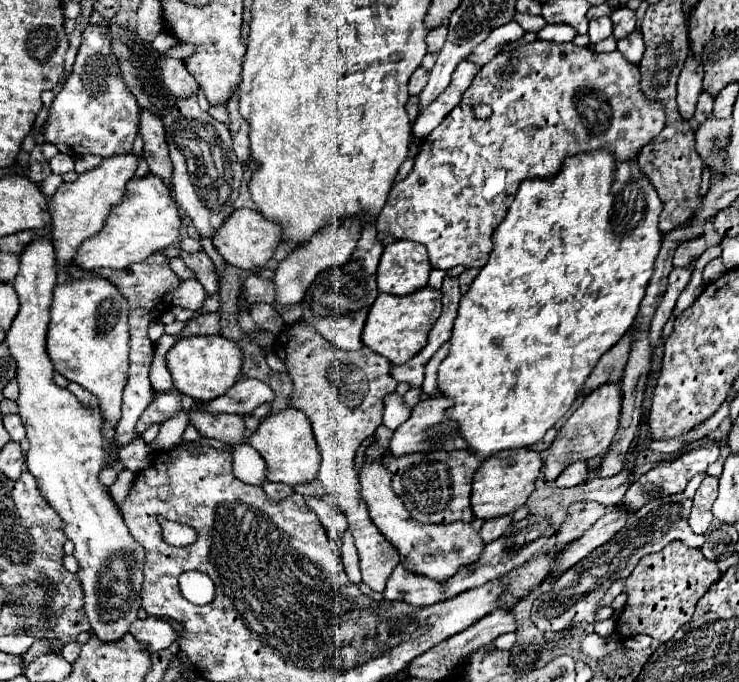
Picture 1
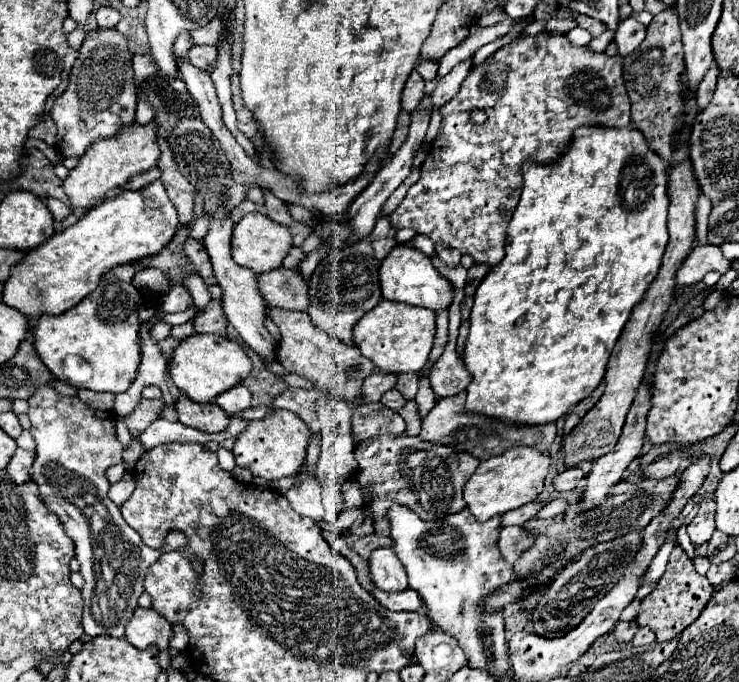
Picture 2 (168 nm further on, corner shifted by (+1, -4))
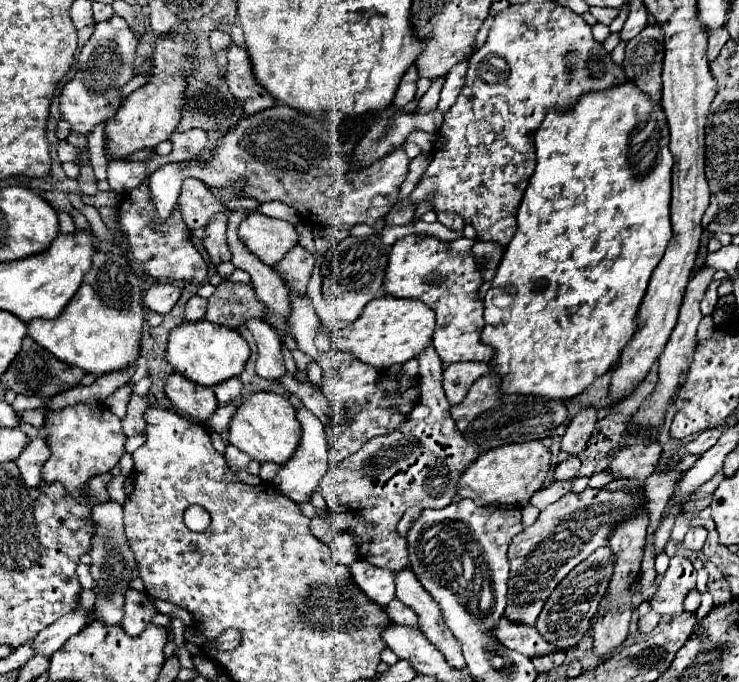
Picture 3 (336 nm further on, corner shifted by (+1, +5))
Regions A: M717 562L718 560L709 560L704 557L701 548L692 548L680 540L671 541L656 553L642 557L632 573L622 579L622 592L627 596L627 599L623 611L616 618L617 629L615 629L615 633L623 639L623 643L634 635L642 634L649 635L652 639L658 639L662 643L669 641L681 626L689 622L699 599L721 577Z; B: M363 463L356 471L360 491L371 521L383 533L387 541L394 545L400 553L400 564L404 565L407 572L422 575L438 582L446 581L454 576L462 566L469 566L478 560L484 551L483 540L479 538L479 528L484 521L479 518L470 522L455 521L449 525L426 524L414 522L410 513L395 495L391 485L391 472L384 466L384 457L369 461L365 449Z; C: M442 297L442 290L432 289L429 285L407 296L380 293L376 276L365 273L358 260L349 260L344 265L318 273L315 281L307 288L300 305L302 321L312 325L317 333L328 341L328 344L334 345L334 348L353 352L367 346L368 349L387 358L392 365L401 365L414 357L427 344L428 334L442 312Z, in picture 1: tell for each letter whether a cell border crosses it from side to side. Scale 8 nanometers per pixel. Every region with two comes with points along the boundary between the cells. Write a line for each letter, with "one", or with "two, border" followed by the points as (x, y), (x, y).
A: one
B: one
C: two, border (380, 293), (370, 306), (362, 328), (361, 339), (364, 345)

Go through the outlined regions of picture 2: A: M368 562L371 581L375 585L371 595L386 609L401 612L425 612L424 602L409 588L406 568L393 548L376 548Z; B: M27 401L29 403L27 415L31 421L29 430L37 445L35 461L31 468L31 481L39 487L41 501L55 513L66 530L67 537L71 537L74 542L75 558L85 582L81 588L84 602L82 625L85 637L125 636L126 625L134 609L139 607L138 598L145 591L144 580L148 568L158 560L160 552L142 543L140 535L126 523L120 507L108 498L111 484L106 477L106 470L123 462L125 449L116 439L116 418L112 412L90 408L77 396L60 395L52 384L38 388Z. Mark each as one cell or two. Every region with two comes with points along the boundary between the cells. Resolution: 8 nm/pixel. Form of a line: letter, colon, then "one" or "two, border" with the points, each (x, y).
A: two, border (375, 588), (389, 591), (409, 588)
B: one

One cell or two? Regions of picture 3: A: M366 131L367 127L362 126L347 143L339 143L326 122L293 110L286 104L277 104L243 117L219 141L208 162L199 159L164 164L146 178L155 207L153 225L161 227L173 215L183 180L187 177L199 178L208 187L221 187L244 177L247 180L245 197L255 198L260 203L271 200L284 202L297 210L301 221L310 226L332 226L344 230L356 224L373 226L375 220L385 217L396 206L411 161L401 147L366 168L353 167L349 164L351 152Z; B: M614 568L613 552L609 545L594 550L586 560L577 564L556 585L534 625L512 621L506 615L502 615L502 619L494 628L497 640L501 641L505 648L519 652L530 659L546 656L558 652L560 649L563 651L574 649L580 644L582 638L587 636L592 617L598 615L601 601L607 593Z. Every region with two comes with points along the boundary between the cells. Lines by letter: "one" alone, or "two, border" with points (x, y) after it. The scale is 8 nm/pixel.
A: one
B: two, border (532, 625), (545, 638), (559, 649)

